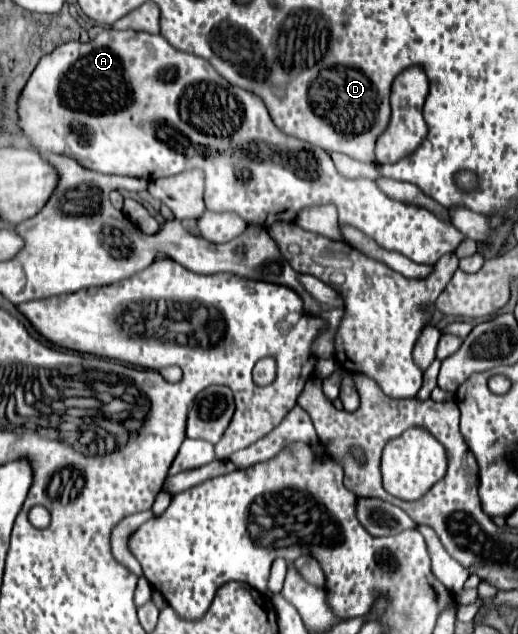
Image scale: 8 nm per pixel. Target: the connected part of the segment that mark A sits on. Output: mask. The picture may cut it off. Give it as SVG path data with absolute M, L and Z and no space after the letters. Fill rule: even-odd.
M103 29L95 39L91 39L89 43L63 43L59 47L55 47L51 53L43 55L41 61L37 63L35 71L31 73L29 81L25 83L19 99L17 99L17 127L19 131L31 139L31 147L35 151L39 151L41 155L47 153L59 153L65 157L71 157L73 161L79 161L79 165L83 165L85 169L95 169L99 173L113 173L113 175L127 175L127 177L143 177L147 181L155 181L161 177L169 177L169 175L177 175L183 173L185 169L191 167L201 167L205 171L207 177L207 187L205 187L205 203L209 211L231 211L237 213L239 217L243 217L247 223L257 223L261 227L269 227L275 221L293 221L295 215L307 207L307 205L323 205L323 203L335 203L339 209L339 219L343 225L353 225L359 231L363 231L365 235L369 235L371 239L375 239L383 249L387 251L397 251L403 253L405 257L409 257L415 263L421 265L433 265L441 255L445 253L453 253L457 249L457 245L463 241L463 233L457 231L451 223L445 223L441 219L437 219L433 213L429 213L423 207L413 207L413 205L405 205L399 201L389 199L371 179L343 179L337 171L335 165L329 157L327 151L317 149L315 145L307 145L305 141L299 141L297 137L291 135L283 135L275 123L271 121L267 107L263 105L263 101L245 89L239 89L235 85L231 85L229 81L225 81L213 67L209 61L179 51L175 47L171 47L167 43L165 37L161 35L153 35L153 33L143 33L143 31L115 31L115 29Z

